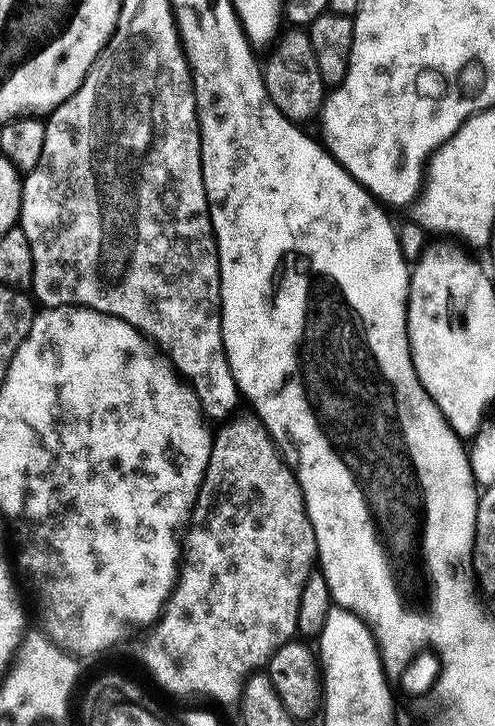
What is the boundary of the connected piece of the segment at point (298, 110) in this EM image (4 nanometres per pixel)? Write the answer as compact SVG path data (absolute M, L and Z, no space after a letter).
M304 30L281 31L271 45L272 53L262 64L264 85L268 97L278 106L278 110L287 120L305 122L317 115L324 102L326 85L322 74L318 74L318 61L314 59L314 46L310 46L310 38Z

